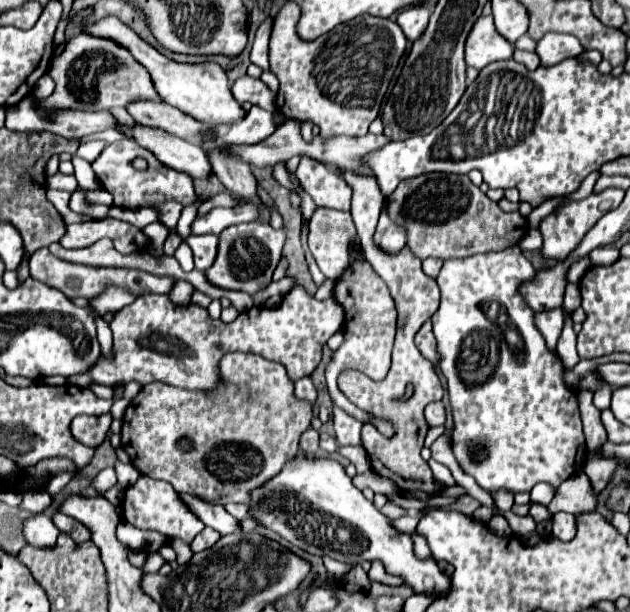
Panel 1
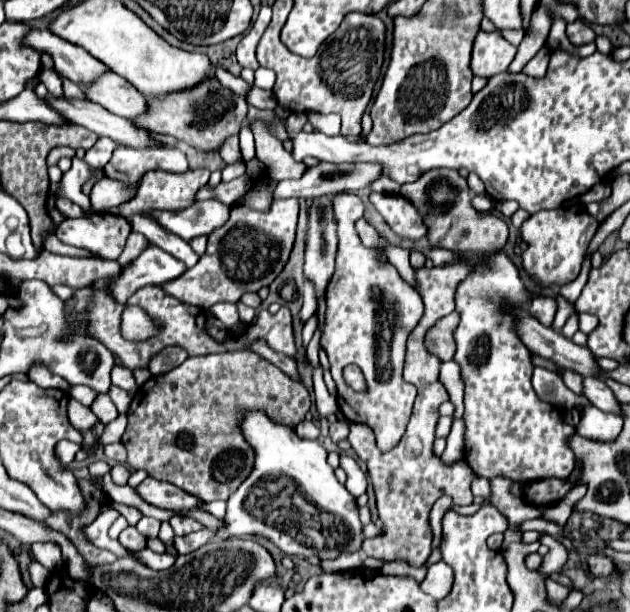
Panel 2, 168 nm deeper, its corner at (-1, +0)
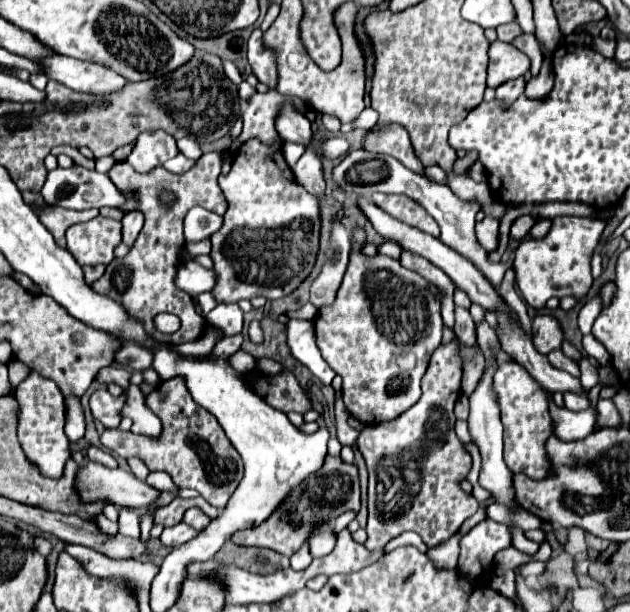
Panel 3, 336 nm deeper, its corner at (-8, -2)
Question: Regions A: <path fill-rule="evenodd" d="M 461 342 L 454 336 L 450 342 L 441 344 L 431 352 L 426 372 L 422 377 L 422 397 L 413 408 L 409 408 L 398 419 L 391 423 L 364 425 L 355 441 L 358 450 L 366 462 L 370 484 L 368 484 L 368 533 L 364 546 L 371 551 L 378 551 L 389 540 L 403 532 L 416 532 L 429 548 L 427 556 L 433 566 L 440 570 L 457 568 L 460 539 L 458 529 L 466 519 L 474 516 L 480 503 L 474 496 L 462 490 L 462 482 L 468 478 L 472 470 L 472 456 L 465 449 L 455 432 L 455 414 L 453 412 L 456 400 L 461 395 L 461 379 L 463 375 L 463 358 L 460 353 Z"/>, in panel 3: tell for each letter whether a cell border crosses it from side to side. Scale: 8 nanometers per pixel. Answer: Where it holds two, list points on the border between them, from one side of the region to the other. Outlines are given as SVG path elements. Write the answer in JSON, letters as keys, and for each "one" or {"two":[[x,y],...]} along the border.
{"A":{"two":[[457,533],[445,542],[429,549]]}}

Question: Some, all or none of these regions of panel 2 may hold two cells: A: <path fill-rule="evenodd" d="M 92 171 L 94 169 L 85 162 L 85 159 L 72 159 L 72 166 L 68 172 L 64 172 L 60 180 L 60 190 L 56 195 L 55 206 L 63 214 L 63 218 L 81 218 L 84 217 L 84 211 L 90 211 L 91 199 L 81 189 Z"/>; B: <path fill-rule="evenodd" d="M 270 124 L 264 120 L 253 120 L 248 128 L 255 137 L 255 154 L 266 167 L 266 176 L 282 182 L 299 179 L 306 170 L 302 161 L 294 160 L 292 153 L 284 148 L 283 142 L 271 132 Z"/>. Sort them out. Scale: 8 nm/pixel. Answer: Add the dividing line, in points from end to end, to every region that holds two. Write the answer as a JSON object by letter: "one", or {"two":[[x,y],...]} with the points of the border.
{"A":{"two":[[57,197],[67,197],[84,210]]},"B":"one"}

